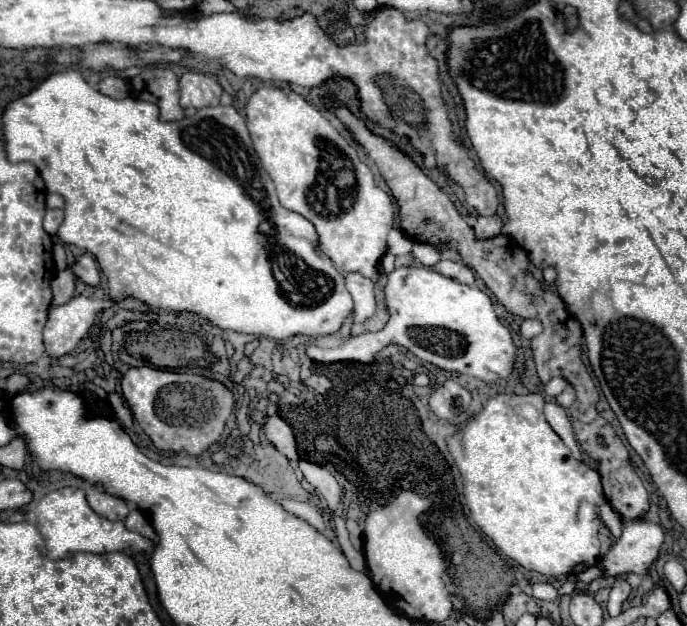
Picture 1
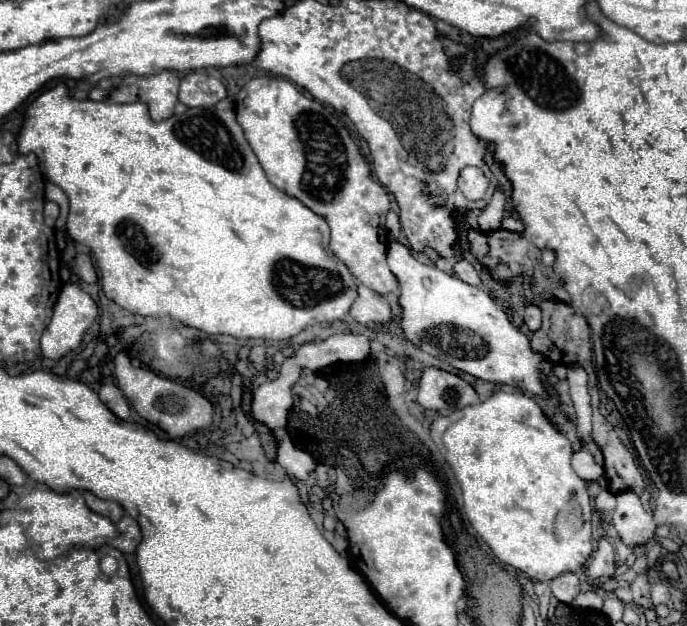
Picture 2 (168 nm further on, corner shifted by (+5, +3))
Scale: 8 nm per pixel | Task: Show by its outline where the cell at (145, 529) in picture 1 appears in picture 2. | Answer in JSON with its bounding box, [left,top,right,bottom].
[109,514,141,554]

